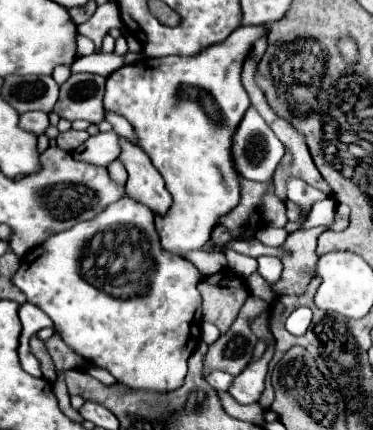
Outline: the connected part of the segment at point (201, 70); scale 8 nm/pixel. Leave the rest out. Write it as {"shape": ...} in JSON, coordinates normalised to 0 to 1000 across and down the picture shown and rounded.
{"shape":[[[643,60],[601,98],[568,102],[525,130],[381,135],[354,153],[316,158],[284,181],[279,251],[327,265],[354,288],[370,340],[402,363],[461,451],[456,488],[440,502],[413,498],[434,577],[450,586],[488,591],[536,581],[563,558],[590,502],[611,498],[643,470],[649,409],[633,400],[633,381],[622,381],[622,307],[633,307],[633,288],[643,288],[670,247],[665,219],[643,195],[643,158],[681,93],[697,88],[702,74],[713,74],[713,60]]]}

